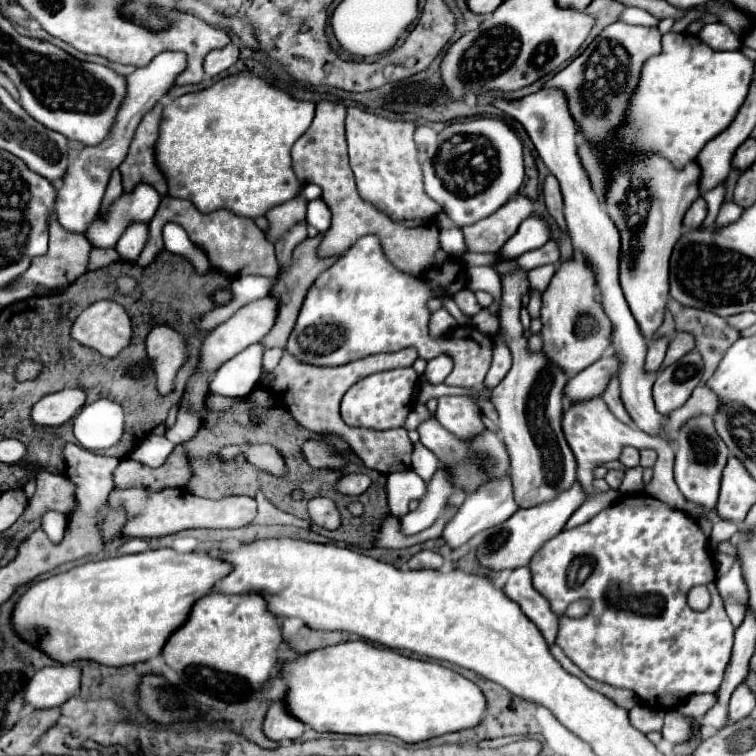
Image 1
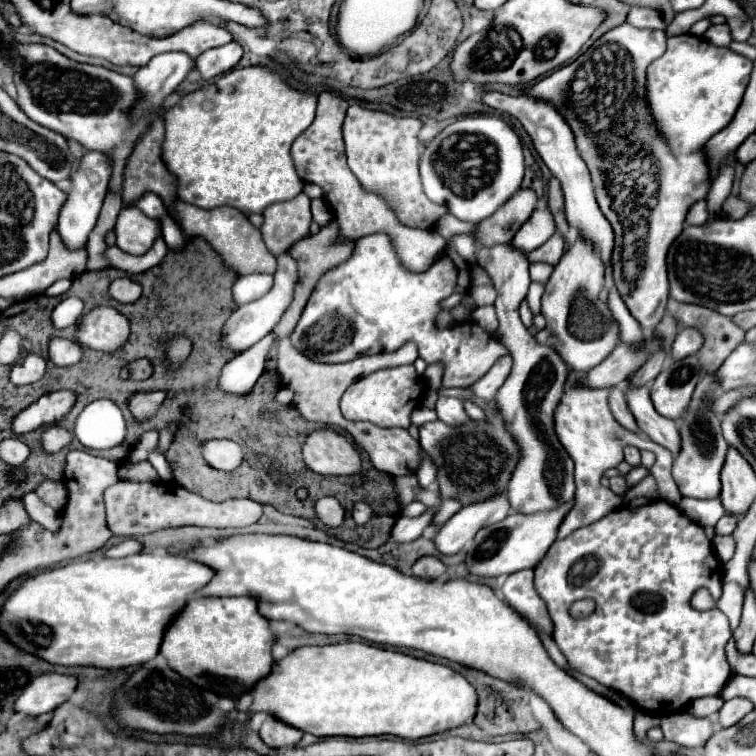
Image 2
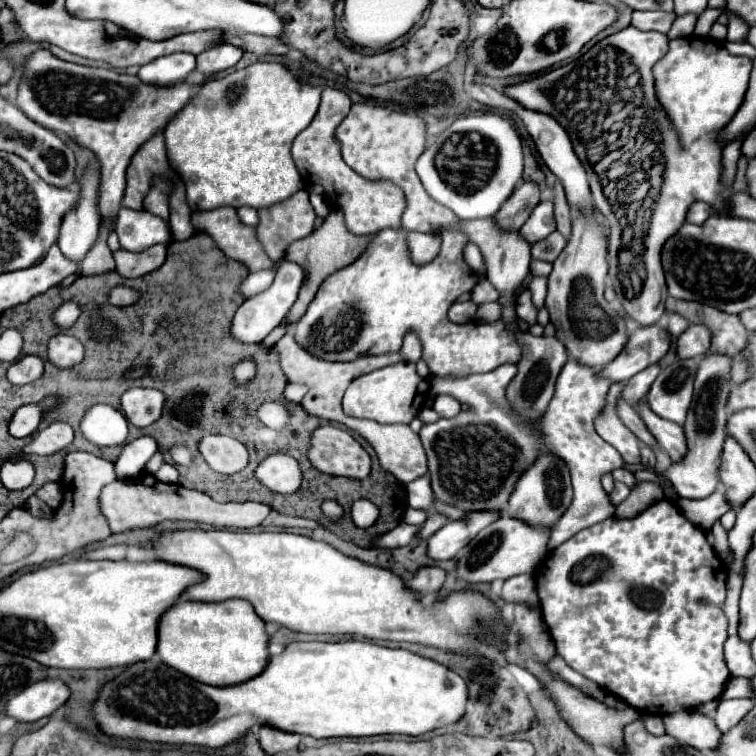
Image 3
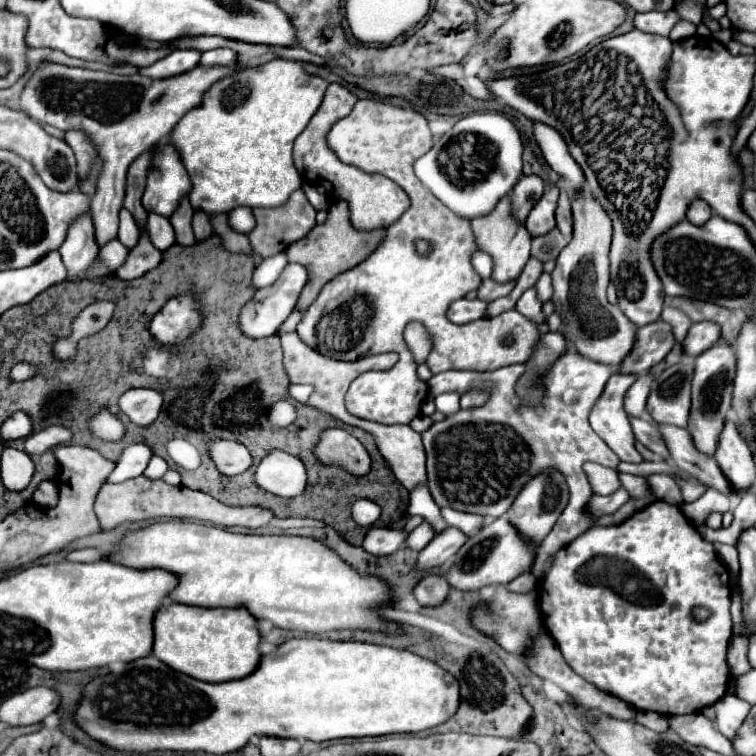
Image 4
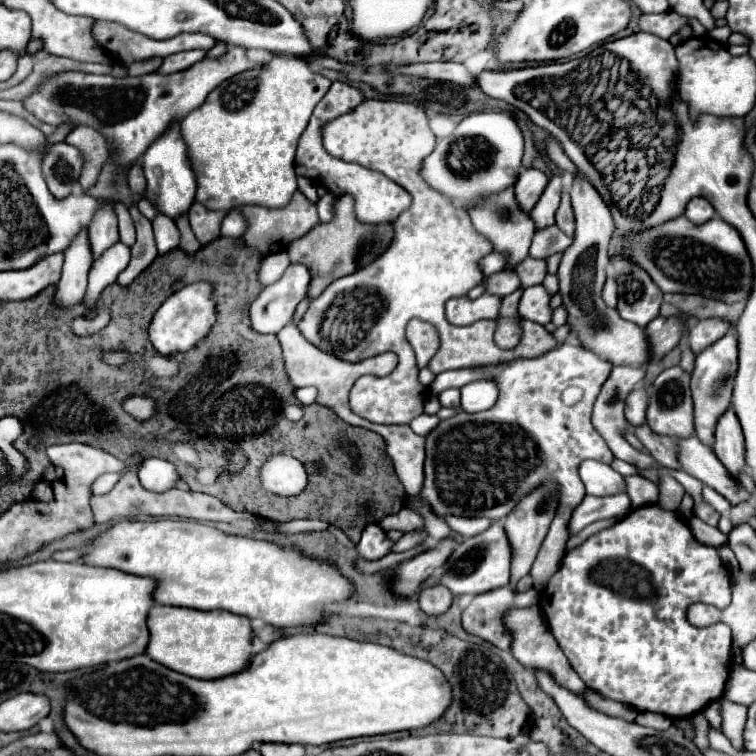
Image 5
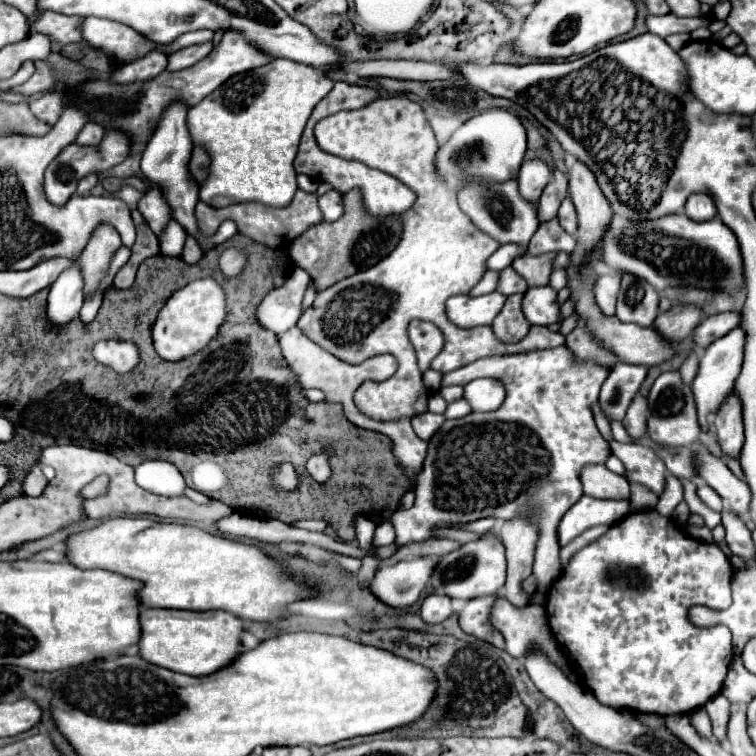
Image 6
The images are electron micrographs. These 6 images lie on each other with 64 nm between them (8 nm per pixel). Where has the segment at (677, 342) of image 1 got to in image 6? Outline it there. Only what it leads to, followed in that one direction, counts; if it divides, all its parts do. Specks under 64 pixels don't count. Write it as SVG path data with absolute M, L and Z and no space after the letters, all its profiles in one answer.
M720 312L714 316L706 316L700 326L694 330L692 340L696 346L706 348L710 342L714 342L716 338L728 334L732 328L740 326L742 322L742 314L740 312Z

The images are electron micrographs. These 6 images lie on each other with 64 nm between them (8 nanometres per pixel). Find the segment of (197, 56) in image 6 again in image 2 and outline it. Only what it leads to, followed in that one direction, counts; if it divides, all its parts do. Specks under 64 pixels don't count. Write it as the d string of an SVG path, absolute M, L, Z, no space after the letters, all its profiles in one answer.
M166 52L162 56L154 56L146 66L138 68L134 82L142 94L140 104L132 108L132 114L146 114L158 108L176 86L194 70L194 60L186 52Z

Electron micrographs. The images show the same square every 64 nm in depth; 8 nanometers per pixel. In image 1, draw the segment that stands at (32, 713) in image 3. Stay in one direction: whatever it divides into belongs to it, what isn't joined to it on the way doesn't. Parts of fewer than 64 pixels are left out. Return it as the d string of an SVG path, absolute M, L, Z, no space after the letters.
M46 666L30 680L24 702L34 710L62 706L80 688L80 670L76 666Z

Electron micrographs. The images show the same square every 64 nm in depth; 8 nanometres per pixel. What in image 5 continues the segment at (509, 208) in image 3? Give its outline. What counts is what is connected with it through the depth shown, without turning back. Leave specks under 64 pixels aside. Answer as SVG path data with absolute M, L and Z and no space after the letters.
M524 166L520 168L520 176L518 176L518 182L514 184L514 190L516 190L518 202L522 204L522 208L526 208L526 212L530 212L536 206L546 184L548 184L548 176L542 170L524 168Z

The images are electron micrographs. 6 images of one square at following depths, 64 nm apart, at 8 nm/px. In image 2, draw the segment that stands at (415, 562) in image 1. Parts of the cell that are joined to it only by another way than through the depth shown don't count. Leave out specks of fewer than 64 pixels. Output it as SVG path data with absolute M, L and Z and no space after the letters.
M424 556L412 566L412 576L422 578L422 580L436 580L444 576L444 572L446 572L446 566L438 558L432 558L432 556Z

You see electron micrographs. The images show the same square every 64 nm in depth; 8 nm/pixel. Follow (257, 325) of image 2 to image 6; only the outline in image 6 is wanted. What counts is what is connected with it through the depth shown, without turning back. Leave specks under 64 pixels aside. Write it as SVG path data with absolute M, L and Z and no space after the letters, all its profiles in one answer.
M294 268L286 278L282 288L274 288L258 306L258 320L264 328L276 332L278 336L298 324L302 316L302 298L306 292L306 284L310 276L302 268Z

